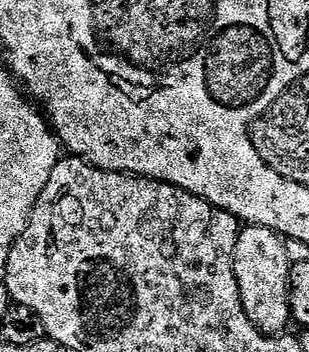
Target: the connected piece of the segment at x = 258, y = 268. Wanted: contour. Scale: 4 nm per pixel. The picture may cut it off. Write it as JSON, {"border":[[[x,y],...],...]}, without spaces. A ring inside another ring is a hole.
{"border":[[[246,224],[237,235],[235,277],[247,315],[260,333],[281,335],[291,325],[289,309],[290,246],[281,234],[262,225]]]}

